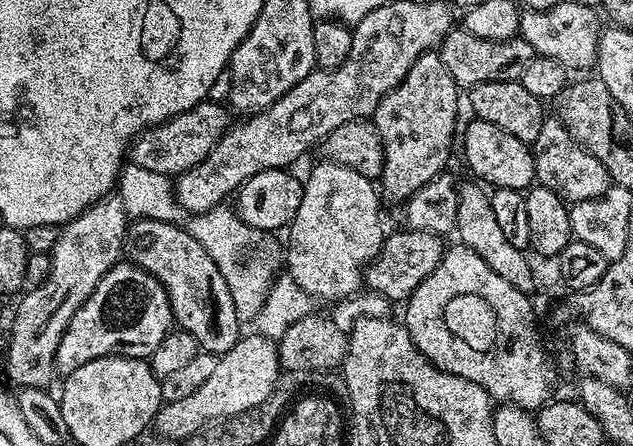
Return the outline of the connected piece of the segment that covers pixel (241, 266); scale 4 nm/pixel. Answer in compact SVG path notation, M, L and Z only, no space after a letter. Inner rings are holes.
M229 205L213 207L198 215L189 215L187 221L191 237L195 237L195 241L199 241L199 245L203 245L207 253L211 253L211 261L219 265L219 273L223 273L231 289L238 317L243 321L256 320L263 309L265 295L275 280L273 255L269 251L261 251L265 247L266 236L247 225L247 221L240 219L236 210Z

